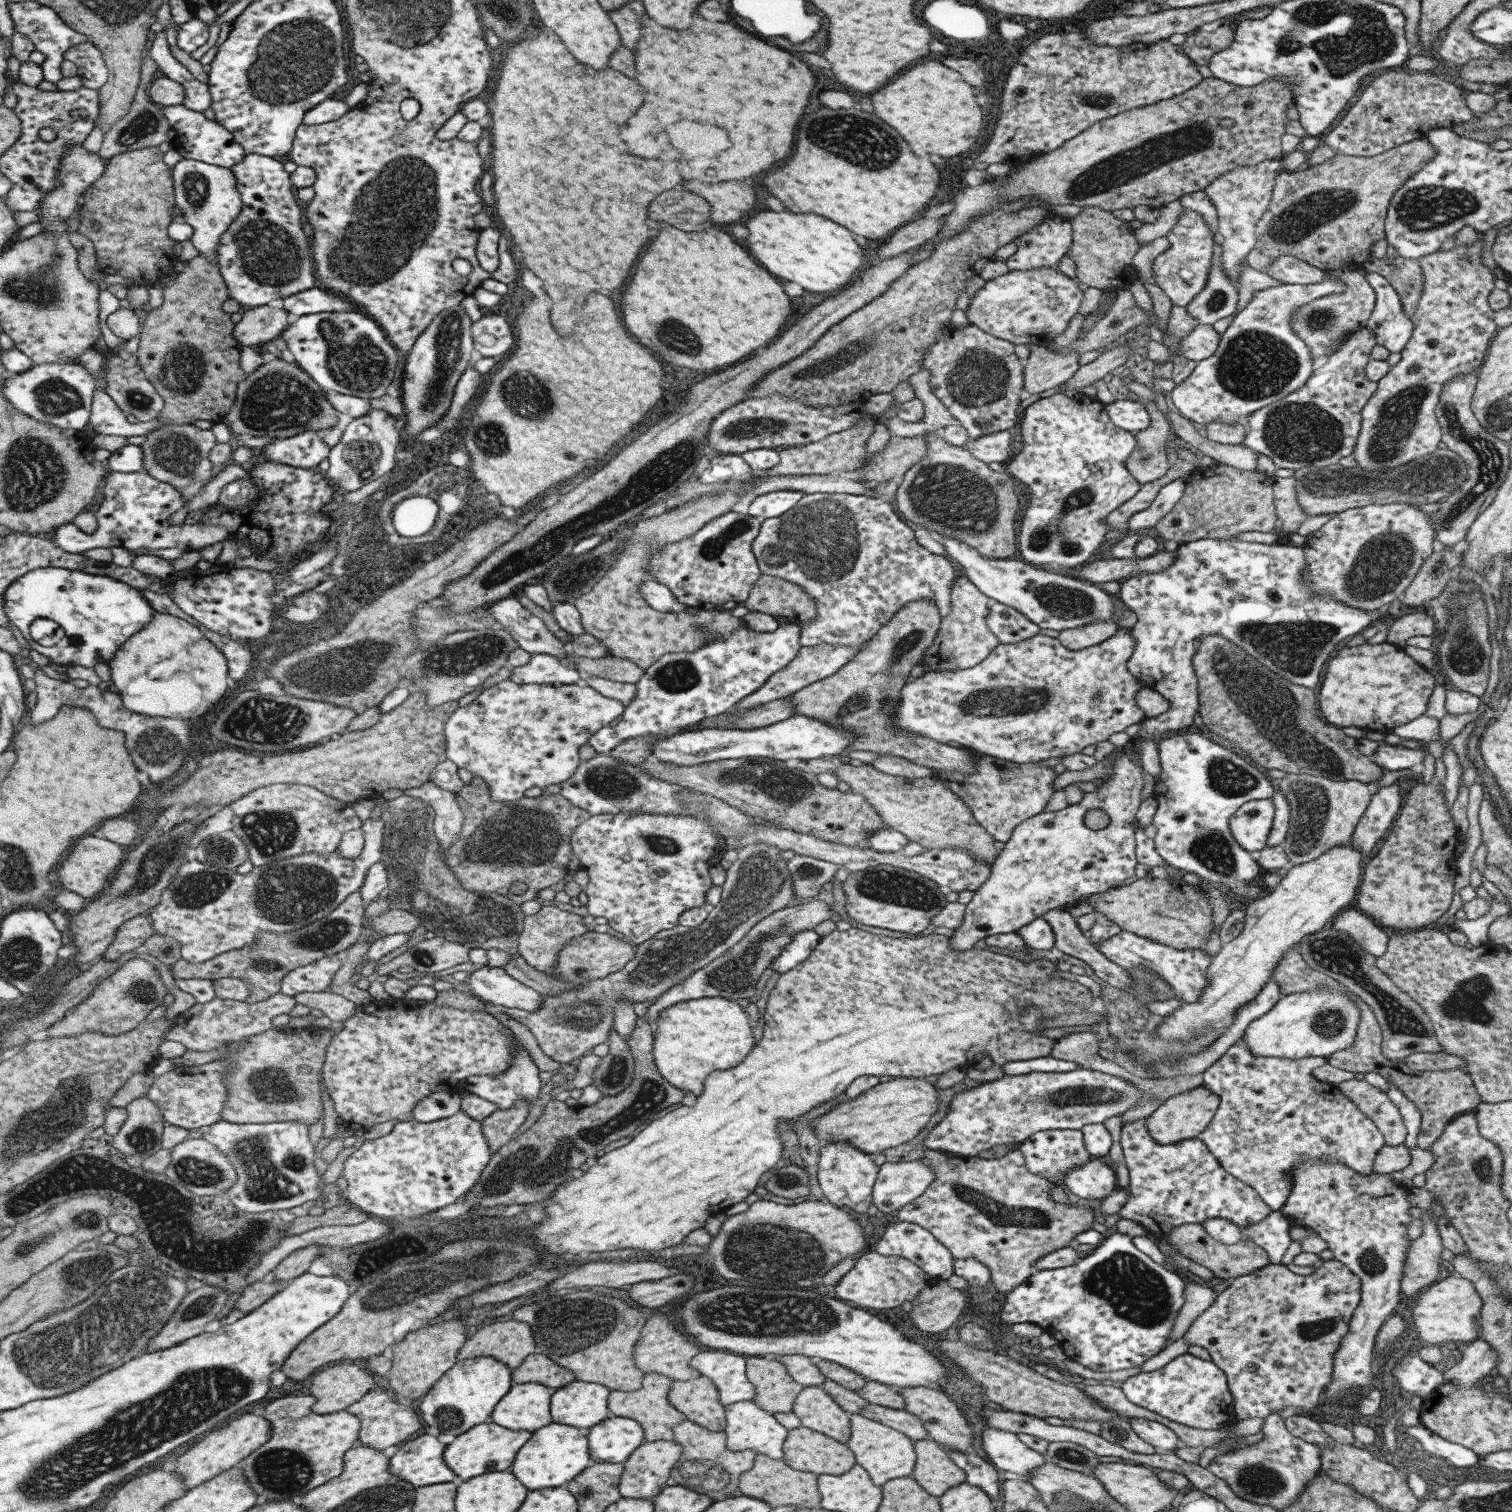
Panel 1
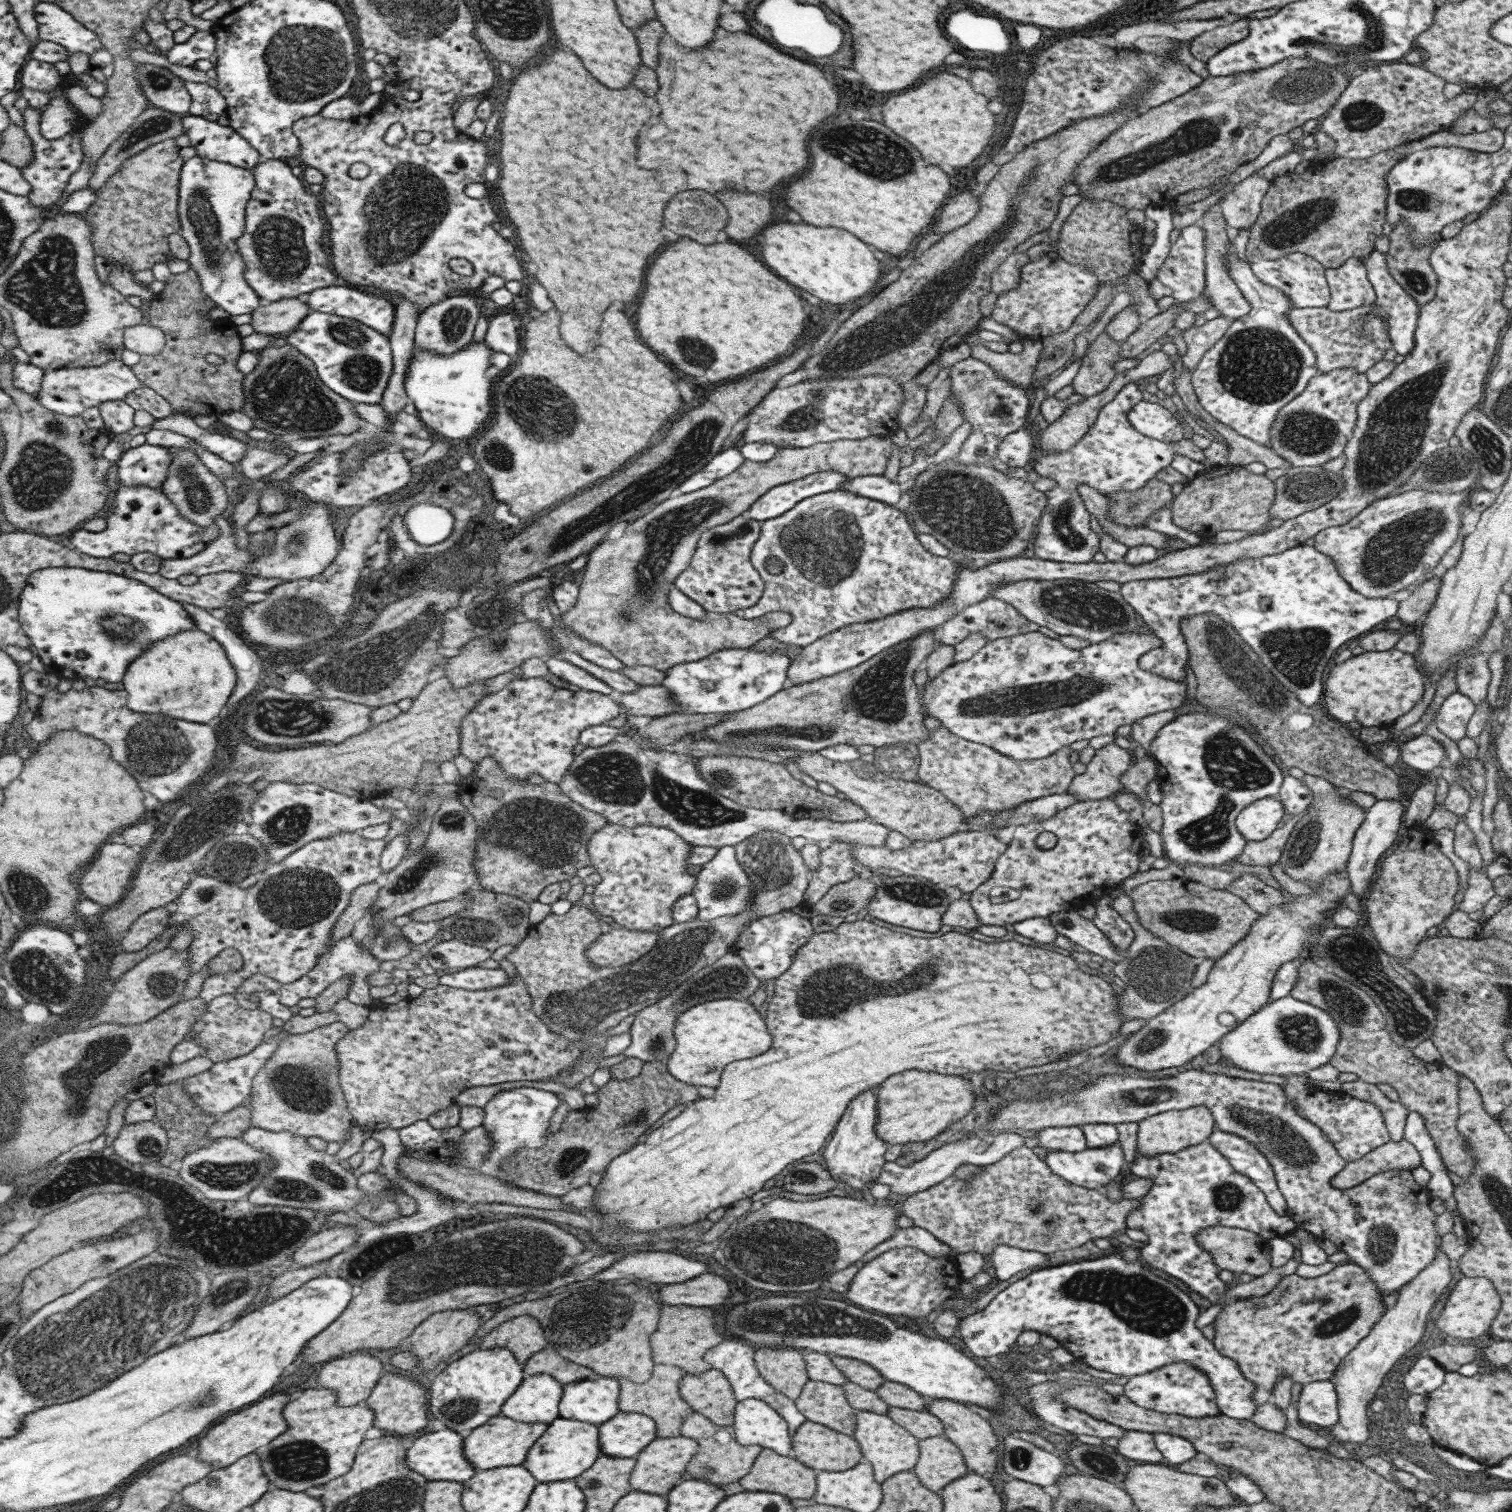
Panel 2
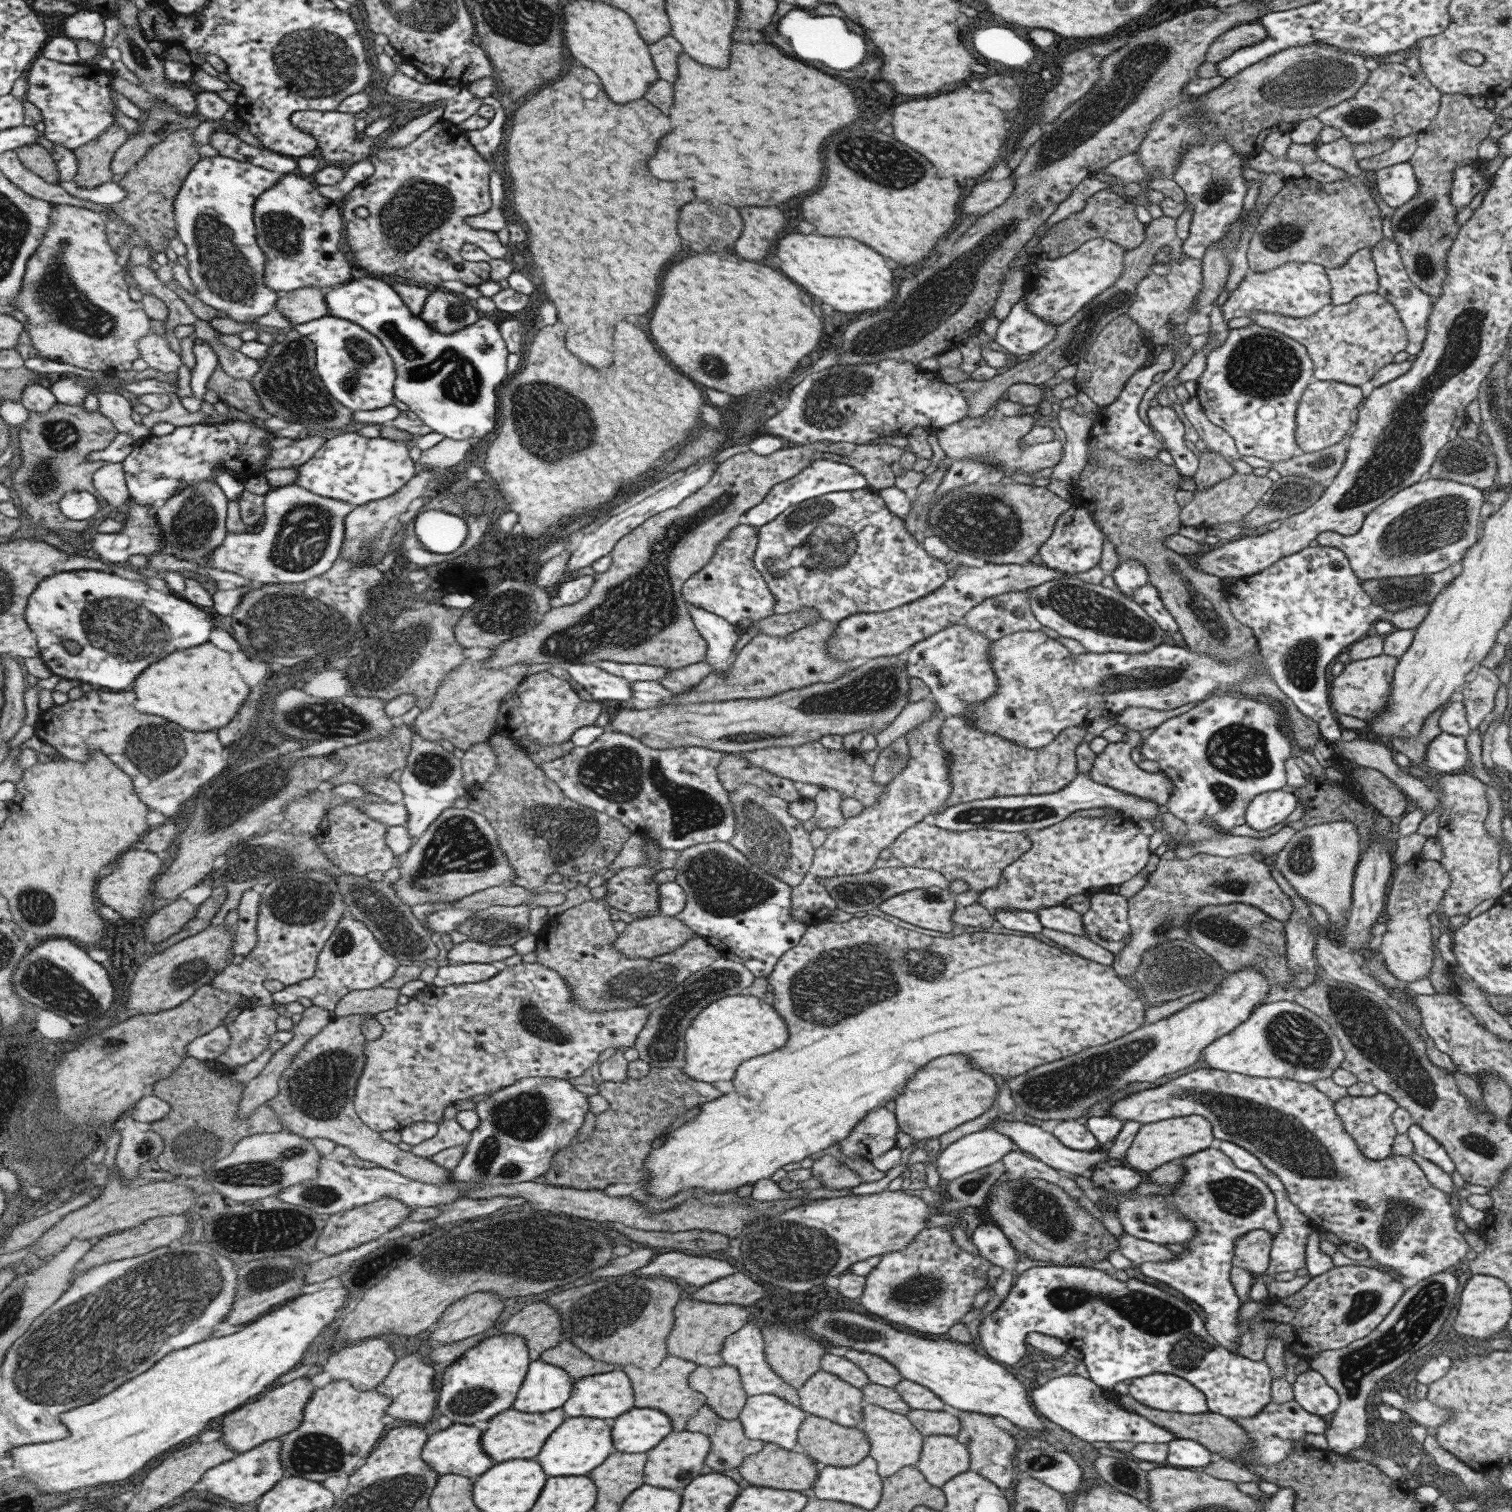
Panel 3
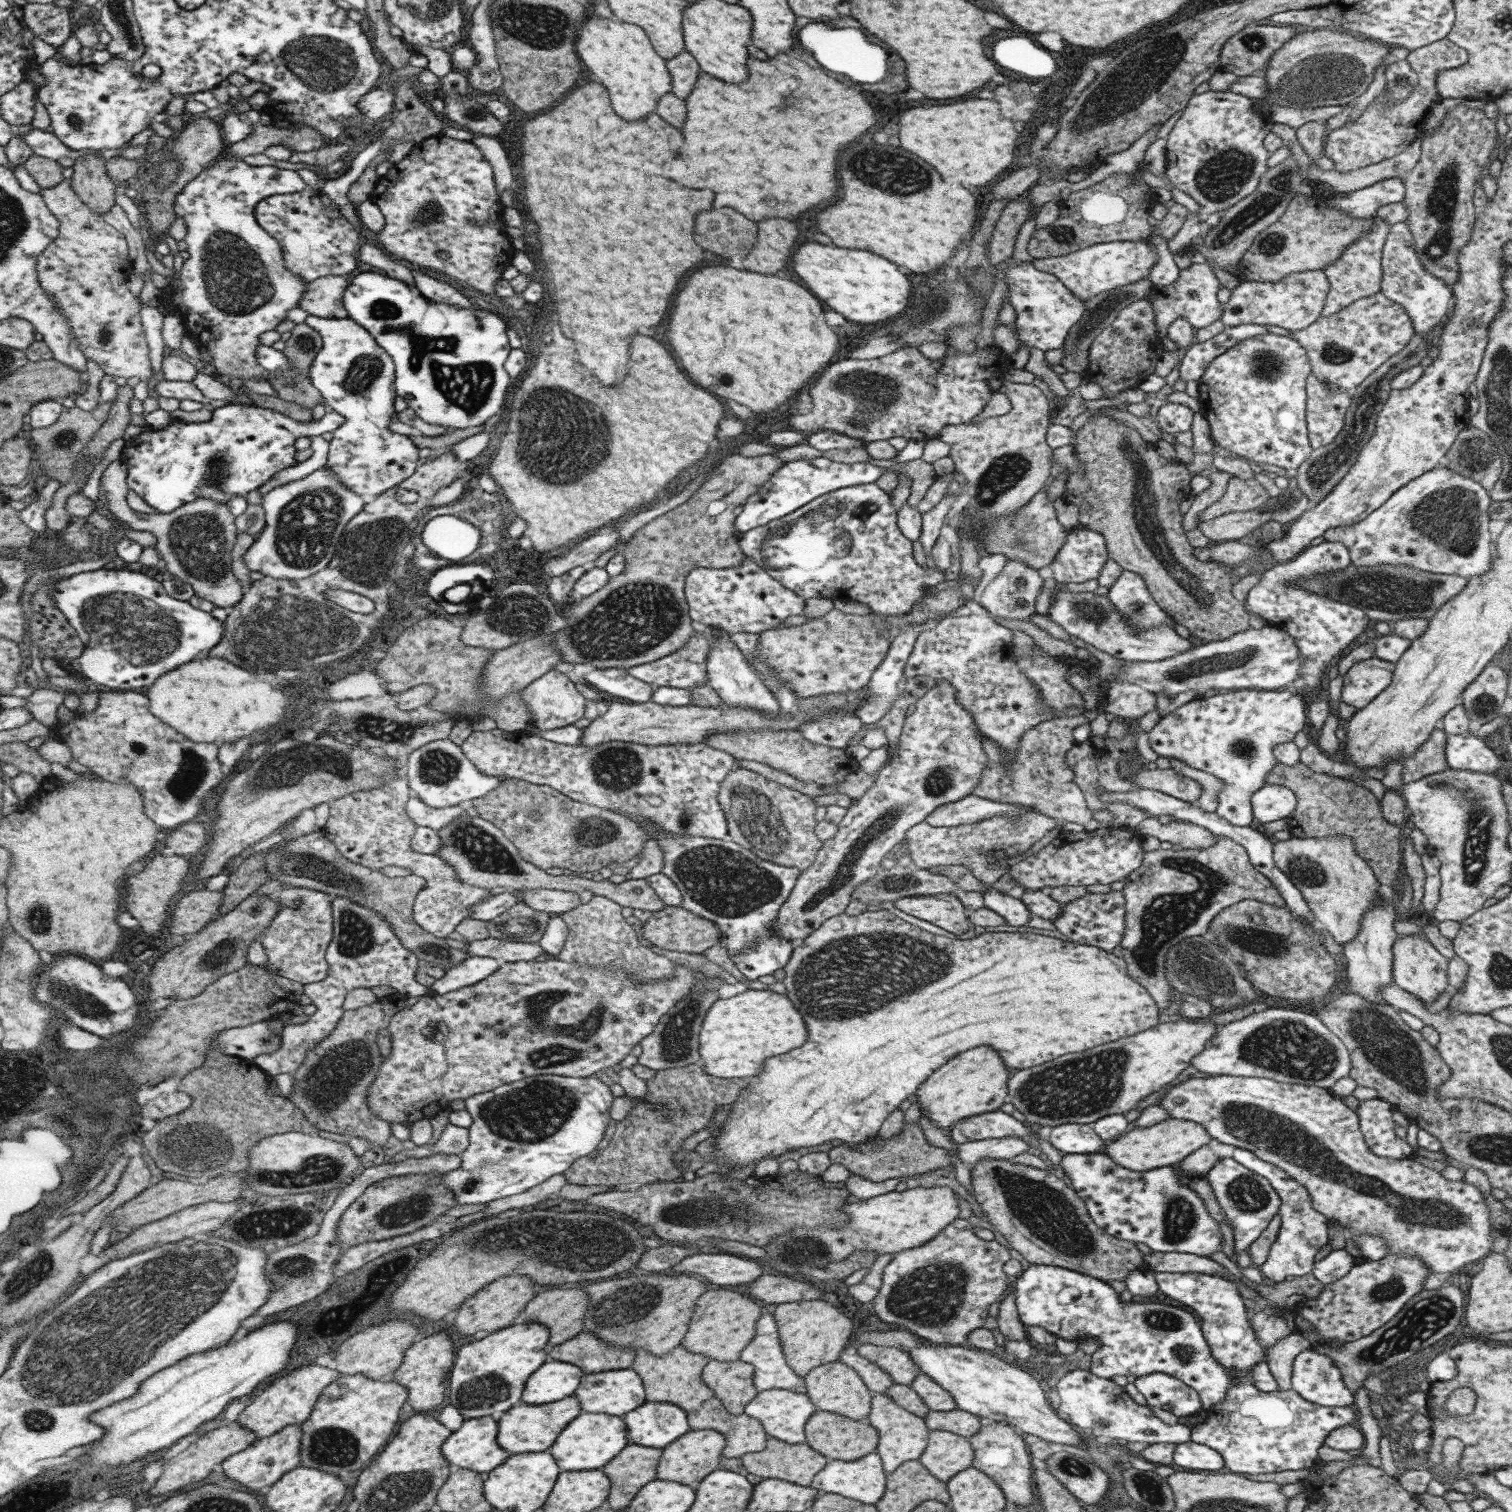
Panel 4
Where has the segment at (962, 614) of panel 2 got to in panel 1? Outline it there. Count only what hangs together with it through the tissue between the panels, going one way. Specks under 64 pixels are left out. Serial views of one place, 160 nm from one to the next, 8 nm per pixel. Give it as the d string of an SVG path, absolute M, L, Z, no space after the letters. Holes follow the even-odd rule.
M995 603L988 608L986 625L999 644L1015 644L1039 633L1039 628L1023 614L1003 603Z

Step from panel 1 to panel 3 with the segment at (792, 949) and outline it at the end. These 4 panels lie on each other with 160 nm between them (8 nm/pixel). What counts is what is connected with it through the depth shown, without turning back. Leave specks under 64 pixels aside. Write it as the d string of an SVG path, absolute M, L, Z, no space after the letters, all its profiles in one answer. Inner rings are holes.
M705 842L679 852L672 869L676 870L674 882L684 890L686 901L684 909L674 918L694 934L703 937L718 950L719 956L745 966L754 978L769 977L779 957L798 943L807 927L790 915L791 886L772 874L753 867L745 856L726 842Z

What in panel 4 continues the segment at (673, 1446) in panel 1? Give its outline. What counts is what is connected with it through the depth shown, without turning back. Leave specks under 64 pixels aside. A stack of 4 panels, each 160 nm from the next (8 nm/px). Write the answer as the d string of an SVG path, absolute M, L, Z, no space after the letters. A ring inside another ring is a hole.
M690 1430L682 1434L661 1449L661 1458L659 1458L657 1470L655 1470L655 1479L689 1486L698 1484L707 1477L707 1474L719 1468L721 1451L725 1443L724 1436L716 1430Z

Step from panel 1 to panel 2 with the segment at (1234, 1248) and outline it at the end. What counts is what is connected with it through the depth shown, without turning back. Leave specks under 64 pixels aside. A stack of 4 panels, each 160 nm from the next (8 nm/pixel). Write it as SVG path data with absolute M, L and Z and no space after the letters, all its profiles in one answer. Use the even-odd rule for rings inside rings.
M1214 1226L1199 1229L1194 1236L1194 1241L1207 1254L1218 1270L1229 1270L1238 1276L1240 1273L1258 1277L1272 1268L1270 1264L1270 1243L1272 1240L1263 1238L1252 1231L1234 1229L1229 1227Z

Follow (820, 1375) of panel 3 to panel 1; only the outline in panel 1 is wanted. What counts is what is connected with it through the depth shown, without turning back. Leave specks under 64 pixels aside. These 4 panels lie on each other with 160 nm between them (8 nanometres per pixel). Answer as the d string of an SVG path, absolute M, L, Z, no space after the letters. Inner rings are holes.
M805 1386L797 1393L792 1404L792 1413L799 1419L800 1426L824 1434L837 1442L846 1443L850 1435L850 1417L823 1388Z

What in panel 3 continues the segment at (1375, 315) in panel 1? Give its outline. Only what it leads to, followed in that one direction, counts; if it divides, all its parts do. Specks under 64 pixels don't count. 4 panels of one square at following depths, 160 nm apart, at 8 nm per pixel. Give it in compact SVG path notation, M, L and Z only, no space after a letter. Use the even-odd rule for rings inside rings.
M1382 238L1370 248L1370 251L1378 280L1376 293L1391 304L1391 307L1398 314L1401 324L1404 326L1404 332L1406 332L1407 337L1407 344L1405 345L1404 351L1408 355L1416 355L1425 338L1427 317L1431 310L1433 310L1434 300L1409 282L1401 264L1399 253L1397 252L1396 242L1393 239Z

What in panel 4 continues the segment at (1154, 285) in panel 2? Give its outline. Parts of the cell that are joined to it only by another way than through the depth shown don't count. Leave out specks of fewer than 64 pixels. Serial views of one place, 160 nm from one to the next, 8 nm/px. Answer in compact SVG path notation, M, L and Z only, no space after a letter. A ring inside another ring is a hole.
M1191 263L1187 268L1178 269L1178 277L1167 286L1153 286L1147 294L1154 314L1154 329L1163 338L1167 327L1176 319L1184 318L1191 326L1201 328L1218 320L1224 306L1217 301L1219 283L1207 263Z

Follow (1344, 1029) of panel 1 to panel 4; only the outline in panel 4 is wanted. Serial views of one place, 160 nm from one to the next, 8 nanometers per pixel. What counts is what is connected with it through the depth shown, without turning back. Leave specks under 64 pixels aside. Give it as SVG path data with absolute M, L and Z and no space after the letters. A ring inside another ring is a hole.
M1273 1003L1261 1012L1253 1012L1241 1020L1219 1026L1215 1035L1207 1040L1203 1050L1190 1061L1190 1065L1205 1076L1268 1078L1275 1082L1295 1083L1329 1089L1343 1076L1348 1076L1350 1059L1345 1046L1315 1015L1293 1007Z

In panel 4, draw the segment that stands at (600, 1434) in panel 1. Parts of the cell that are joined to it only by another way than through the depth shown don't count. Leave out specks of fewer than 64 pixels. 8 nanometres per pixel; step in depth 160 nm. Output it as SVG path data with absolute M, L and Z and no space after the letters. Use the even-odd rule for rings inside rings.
M647 1402L621 1416L626 1425L628 1444L662 1449L682 1434L690 1431L684 1410L668 1402Z

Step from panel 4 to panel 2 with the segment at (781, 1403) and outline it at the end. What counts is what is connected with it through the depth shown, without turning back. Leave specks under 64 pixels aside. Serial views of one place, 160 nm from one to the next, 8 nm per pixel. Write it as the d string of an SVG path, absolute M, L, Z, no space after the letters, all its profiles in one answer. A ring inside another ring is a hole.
M756 1398L737 1401L732 1427L741 1446L757 1445L786 1456L790 1448L787 1423L768 1404Z

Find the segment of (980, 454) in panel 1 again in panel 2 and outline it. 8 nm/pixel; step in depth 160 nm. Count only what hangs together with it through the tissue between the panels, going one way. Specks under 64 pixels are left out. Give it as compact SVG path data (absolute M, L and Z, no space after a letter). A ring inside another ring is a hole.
M1021 428L1007 434L997 445L996 457L1005 462L1007 466L1023 467L1031 460L1031 450L1033 450L1033 438L1030 433Z

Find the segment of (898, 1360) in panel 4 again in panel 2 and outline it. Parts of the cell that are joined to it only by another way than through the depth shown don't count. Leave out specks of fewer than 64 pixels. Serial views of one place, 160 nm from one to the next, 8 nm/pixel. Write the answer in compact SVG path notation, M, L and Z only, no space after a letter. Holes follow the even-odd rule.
M827 1354L829 1360L847 1381L859 1385L867 1390L875 1390L884 1380L880 1374L864 1362L854 1358L843 1358L834 1354Z

